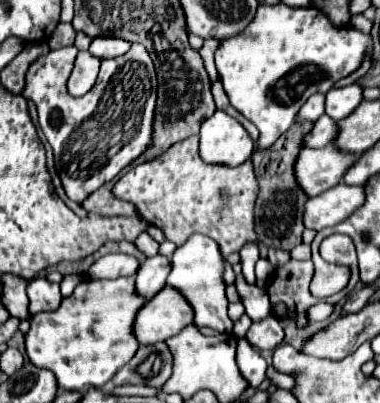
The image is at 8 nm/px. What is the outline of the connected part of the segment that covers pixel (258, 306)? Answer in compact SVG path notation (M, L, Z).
M242 273L236 275L235 286L239 297L241 297L241 303L245 307L245 313L253 321L263 321L267 315L271 315L271 303L269 303L267 289L259 289L257 285L249 285Z

